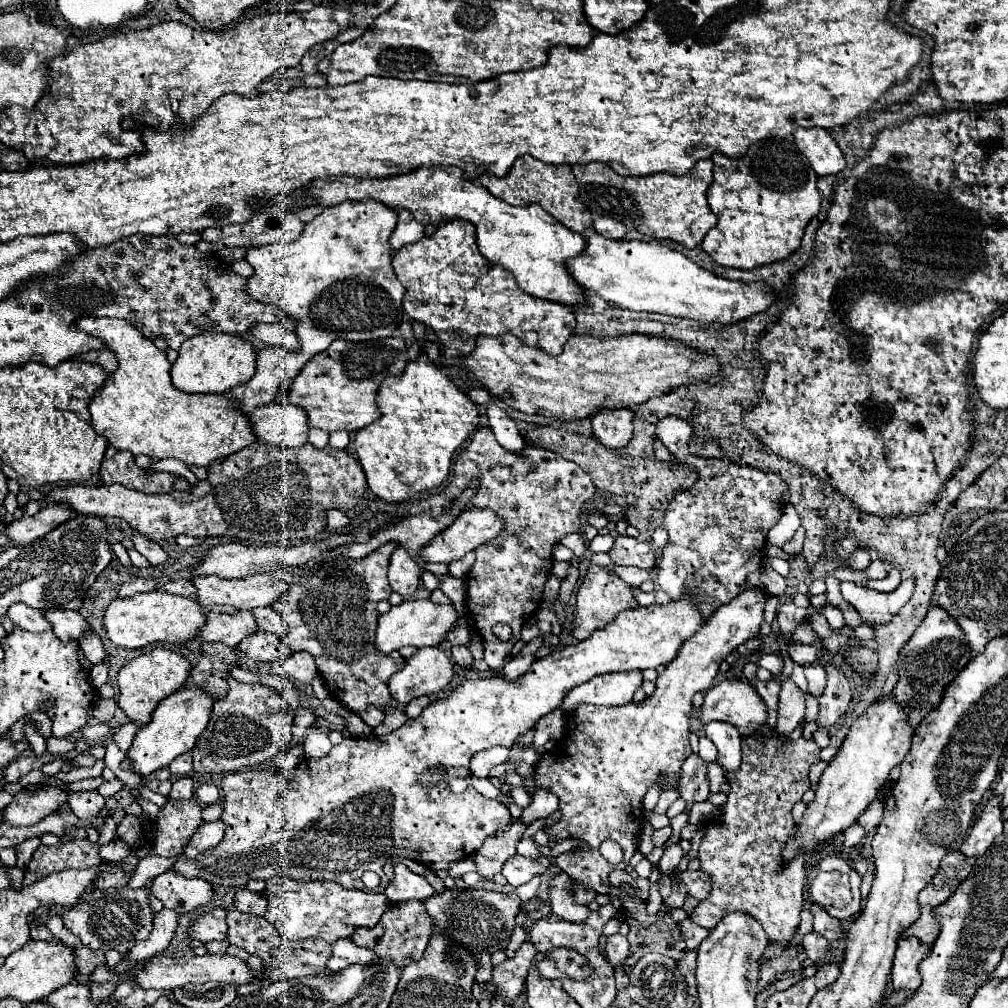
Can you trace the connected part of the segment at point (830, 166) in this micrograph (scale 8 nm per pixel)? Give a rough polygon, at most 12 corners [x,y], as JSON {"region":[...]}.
{"region":[[797,129],[795,145],[819,177],[845,169],[827,129]]}

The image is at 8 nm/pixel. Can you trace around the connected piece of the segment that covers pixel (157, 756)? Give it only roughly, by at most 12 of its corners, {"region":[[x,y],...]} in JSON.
{"region":[[191,681],[165,697],[133,739],[149,775],[191,751],[213,699]]}

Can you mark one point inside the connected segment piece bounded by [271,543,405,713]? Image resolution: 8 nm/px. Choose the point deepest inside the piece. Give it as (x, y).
(332, 614)

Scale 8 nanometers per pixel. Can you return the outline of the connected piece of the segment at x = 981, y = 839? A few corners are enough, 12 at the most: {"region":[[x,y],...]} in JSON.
{"region":[[995,797],[973,823],[959,847],[979,857],[1003,833],[1001,809]]}

